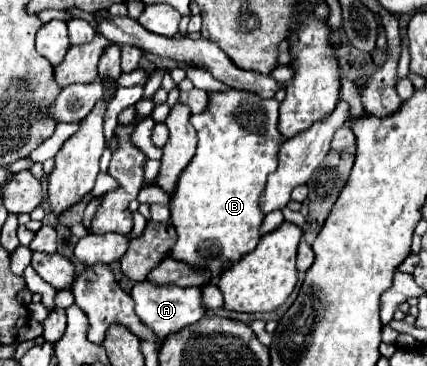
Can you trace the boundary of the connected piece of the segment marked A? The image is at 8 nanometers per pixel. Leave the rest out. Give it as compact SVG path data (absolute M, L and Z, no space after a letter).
M137 283L131 291L131 297L135 301L135 313L139 315L139 319L153 329L157 341L163 341L163 337L167 337L173 331L183 329L185 325L191 325L195 321L199 321L209 309L203 307L203 295L199 287L159 287L153 283Z

